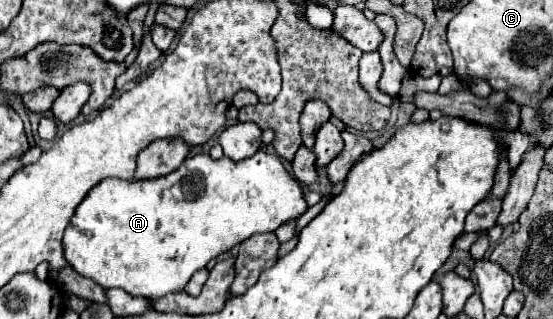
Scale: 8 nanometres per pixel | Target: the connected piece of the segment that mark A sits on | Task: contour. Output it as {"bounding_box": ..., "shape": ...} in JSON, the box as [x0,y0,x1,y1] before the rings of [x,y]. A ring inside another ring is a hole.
{"bounding_box":[62,150,308,298],"shape":[[[260,150],[260,152],[254,154],[252,158],[246,158],[246,160],[242,160],[242,162],[236,164],[236,162],[232,162],[232,160],[226,158],[226,156],[222,156],[220,160],[212,160],[208,154],[196,154],[196,156],[186,158],[186,160],[182,162],[182,166],[180,166],[178,170],[170,172],[168,176],[160,176],[160,178],[152,178],[152,180],[114,180],[114,178],[106,178],[104,182],[100,182],[98,186],[94,186],[94,188],[86,194],[86,198],[82,200],[82,204],[76,208],[76,212],[74,212],[74,216],[72,216],[72,220],[70,220],[70,224],[66,226],[66,232],[64,232],[64,236],[62,236],[62,248],[64,248],[64,258],[66,258],[68,266],[74,268],[78,274],[96,280],[104,290],[122,288],[122,290],[126,290],[126,292],[132,294],[132,296],[160,298],[160,296],[164,296],[164,294],[168,294],[168,292],[184,290],[186,282],[190,280],[190,276],[192,276],[196,270],[204,268],[210,260],[214,260],[214,258],[218,258],[220,254],[232,250],[236,244],[244,242],[244,240],[250,238],[252,234],[258,234],[258,232],[274,232],[274,230],[280,228],[282,224],[286,224],[286,222],[296,220],[298,216],[302,216],[302,214],[306,212],[306,208],[308,208],[308,204],[306,204],[306,200],[304,200],[302,186],[286,172],[286,168],[284,168],[284,164],[280,162],[278,156],[272,156],[272,154],[266,154],[266,152]],[[188,180],[190,180],[190,184],[196,184],[196,190],[190,192],[190,200],[188,200],[188,198],[176,198],[176,196],[172,194],[172,188],[174,188],[178,182],[184,184],[184,182],[188,182]]]}

